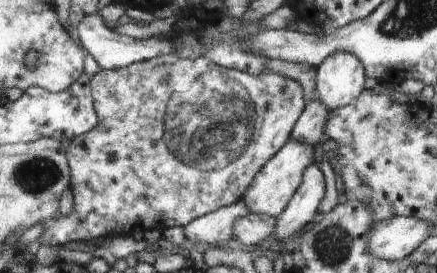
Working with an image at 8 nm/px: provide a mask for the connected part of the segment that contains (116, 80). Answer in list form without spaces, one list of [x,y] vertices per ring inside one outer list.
[[[178,54],[160,55],[146,61],[136,62],[122,69],[102,69],[92,79],[93,101],[97,115],[101,121],[96,130],[73,138],[66,155],[69,156],[70,171],[73,174],[73,186],[71,187],[74,209],[64,216],[58,216],[54,225],[47,227],[44,233],[44,242],[50,245],[60,245],[70,241],[92,241],[101,237],[115,234],[133,235],[135,232],[156,231],[163,232],[169,227],[184,227],[196,218],[210,212],[221,210],[222,207],[230,206],[243,199],[244,193],[252,185],[256,173],[280,151],[281,147],[292,137],[294,126],[298,118],[305,111],[302,87],[298,81],[284,77],[271,71],[264,71],[260,75],[250,75],[246,72],[232,70],[219,66],[212,59],[194,58],[182,59]]]

